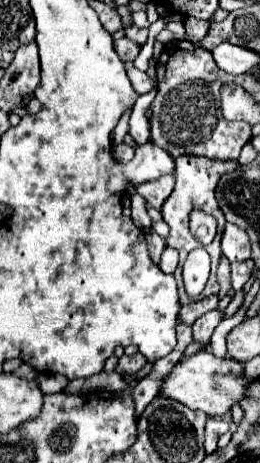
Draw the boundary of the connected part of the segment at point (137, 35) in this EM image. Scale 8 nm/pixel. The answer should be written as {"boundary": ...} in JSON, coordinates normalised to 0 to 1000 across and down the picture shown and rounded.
{"boundary":[[[508,52],[508,56],[485,65],[485,78],[492,78],[508,91],[523,91],[531,99],[554,99],[562,86],[569,86],[569,65],[562,65],[562,60],[531,60],[531,56]]]}

